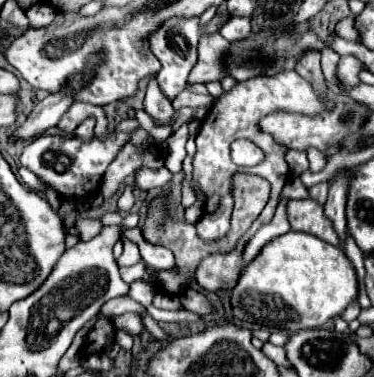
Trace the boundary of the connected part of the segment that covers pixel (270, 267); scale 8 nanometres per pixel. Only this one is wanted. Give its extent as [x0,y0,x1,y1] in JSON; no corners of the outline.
[231,231,357,333]

